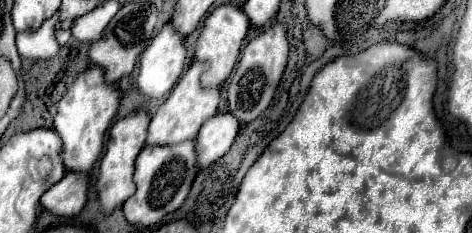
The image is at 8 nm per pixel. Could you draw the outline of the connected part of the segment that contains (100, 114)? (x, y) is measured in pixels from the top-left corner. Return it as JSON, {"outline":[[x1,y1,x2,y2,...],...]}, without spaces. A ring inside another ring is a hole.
{"outline":[[88,67,76,77,72,87,68,87,54,117,54,129,62,139,62,161,68,171,88,173,94,167,104,147,104,135,116,117,118,103,120,91,104,81,104,73,98,67]]}

